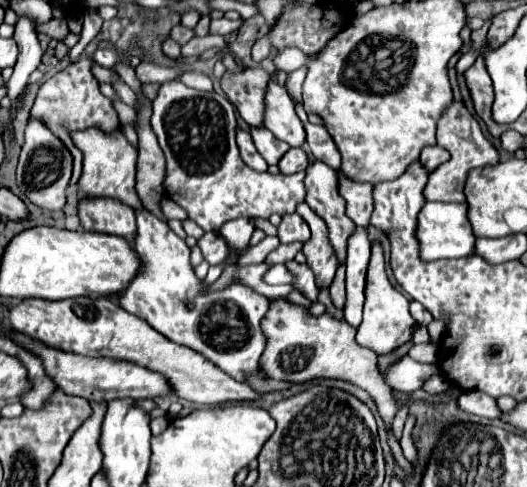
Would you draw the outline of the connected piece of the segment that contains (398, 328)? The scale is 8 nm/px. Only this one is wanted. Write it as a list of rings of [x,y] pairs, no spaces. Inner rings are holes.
[[[375,240],[371,246],[371,260],[367,270],[367,286],[365,286],[365,308],[363,308],[363,322],[357,328],[357,344],[373,350],[375,354],[391,354],[405,342],[413,340],[413,330],[417,322],[409,312],[409,300],[391,286],[385,274],[385,256],[381,242]]]

